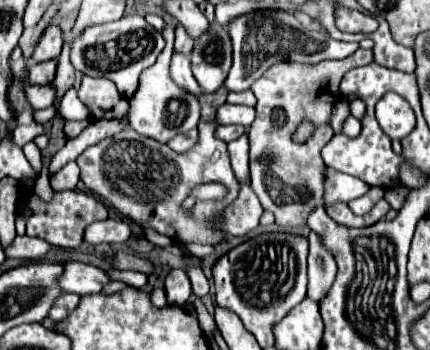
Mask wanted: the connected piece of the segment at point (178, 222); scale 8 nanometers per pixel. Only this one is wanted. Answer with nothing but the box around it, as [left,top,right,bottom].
[78,120,238,244]

